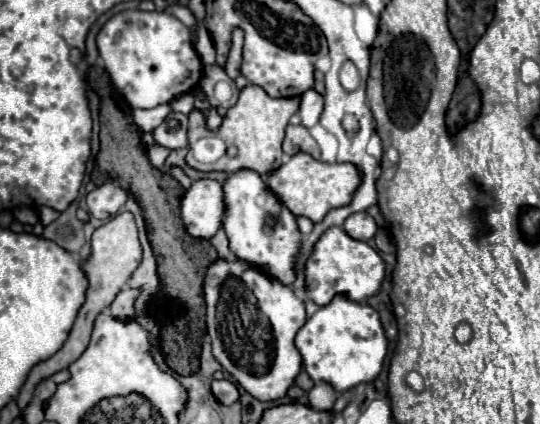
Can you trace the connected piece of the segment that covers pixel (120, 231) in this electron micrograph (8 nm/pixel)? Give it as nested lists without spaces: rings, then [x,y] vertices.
[[[120,212],[118,216],[114,216],[110,222],[106,222],[102,228],[98,228],[94,234],[92,234],[92,250],[90,250],[90,256],[88,260],[84,260],[82,264],[82,270],[88,278],[88,288],[86,288],[86,298],[84,298],[84,304],[82,308],[78,310],[78,316],[74,320],[74,326],[70,330],[70,336],[68,340],[64,342],[64,346],[54,354],[50,356],[48,360],[42,360],[38,362],[24,386],[20,388],[20,394],[16,398],[18,406],[20,408],[26,408],[28,402],[34,398],[34,386],[42,380],[42,378],[48,378],[52,376],[54,372],[58,370],[64,370],[68,368],[82,352],[84,348],[88,346],[88,340],[90,340],[90,332],[92,332],[92,324],[94,324],[94,318],[110,306],[110,302],[114,300],[114,296],[120,292],[120,288],[126,284],[126,280],[132,276],[132,272],[136,270],[136,266],[140,264],[140,258],[142,258],[142,246],[138,242],[138,232],[136,232],[136,222],[134,222],[134,216],[130,212]]]

